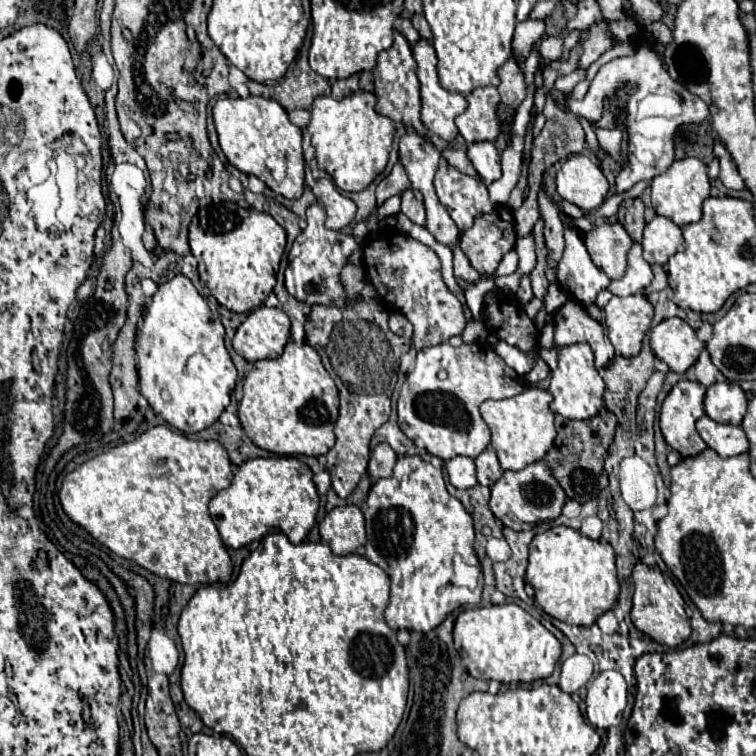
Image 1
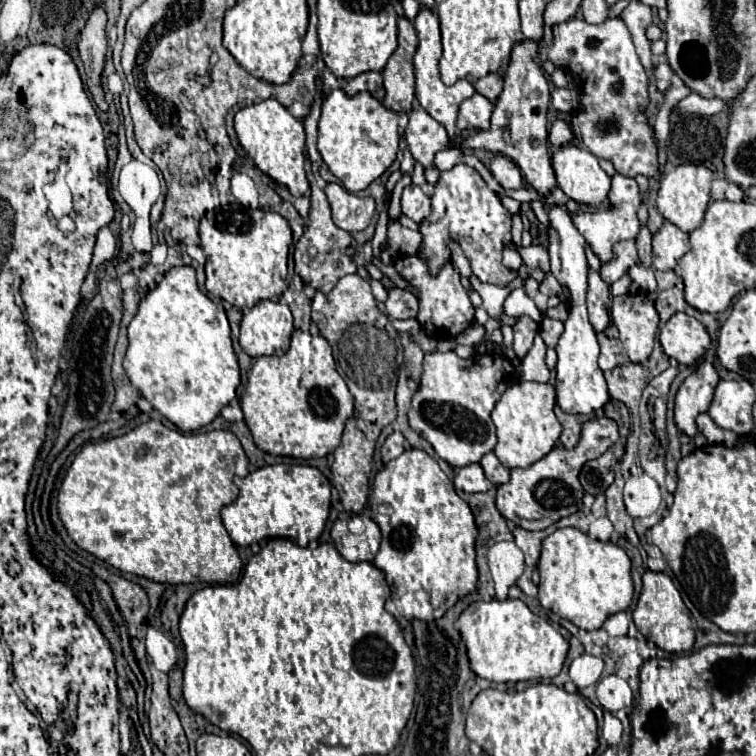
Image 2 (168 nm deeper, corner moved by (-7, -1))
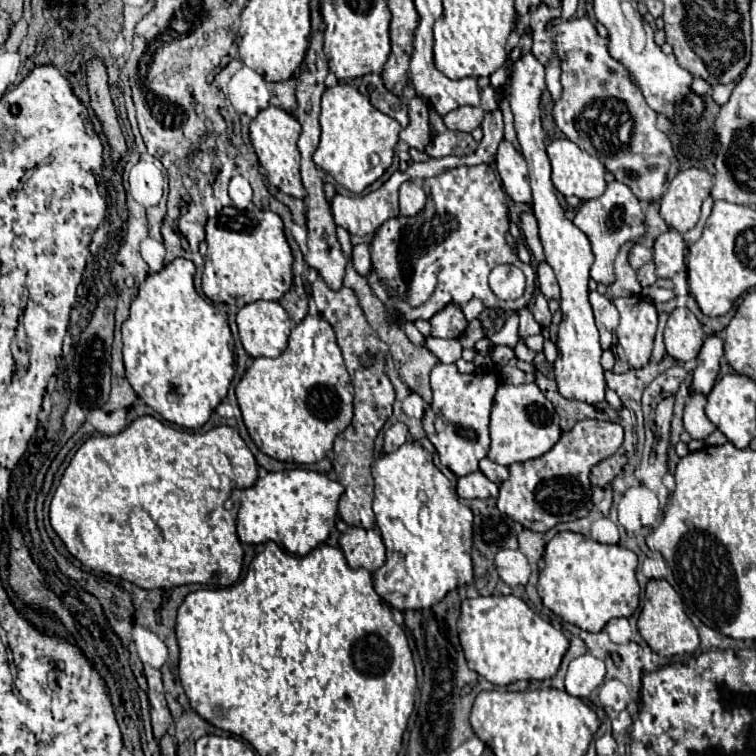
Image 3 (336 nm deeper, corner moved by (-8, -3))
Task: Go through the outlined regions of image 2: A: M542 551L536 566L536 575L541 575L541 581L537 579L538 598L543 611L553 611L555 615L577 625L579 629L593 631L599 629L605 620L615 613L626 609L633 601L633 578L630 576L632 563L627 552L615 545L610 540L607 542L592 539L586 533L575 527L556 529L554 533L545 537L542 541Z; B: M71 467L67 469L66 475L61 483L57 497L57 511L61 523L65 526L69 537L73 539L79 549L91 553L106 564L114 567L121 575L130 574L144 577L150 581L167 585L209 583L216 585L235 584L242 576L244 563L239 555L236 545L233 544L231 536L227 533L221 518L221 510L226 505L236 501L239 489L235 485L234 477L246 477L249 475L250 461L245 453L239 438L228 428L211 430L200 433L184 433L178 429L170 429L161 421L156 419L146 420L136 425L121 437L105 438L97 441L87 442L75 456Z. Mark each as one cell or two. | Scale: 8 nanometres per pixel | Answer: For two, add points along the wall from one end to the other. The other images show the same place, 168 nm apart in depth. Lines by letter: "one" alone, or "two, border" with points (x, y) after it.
A: one
B: one

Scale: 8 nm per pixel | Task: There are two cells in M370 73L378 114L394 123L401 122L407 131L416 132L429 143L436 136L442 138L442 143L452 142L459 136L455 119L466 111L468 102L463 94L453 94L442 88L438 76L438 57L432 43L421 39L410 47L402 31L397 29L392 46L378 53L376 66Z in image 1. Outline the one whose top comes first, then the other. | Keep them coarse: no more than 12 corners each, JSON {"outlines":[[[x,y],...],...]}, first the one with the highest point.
{"outlines":[[[395,30],[370,71],[378,114],[431,143],[410,43]],[[427,40],[411,47],[417,63],[421,119],[442,143],[459,136],[463,94],[444,90],[438,57]]]}

